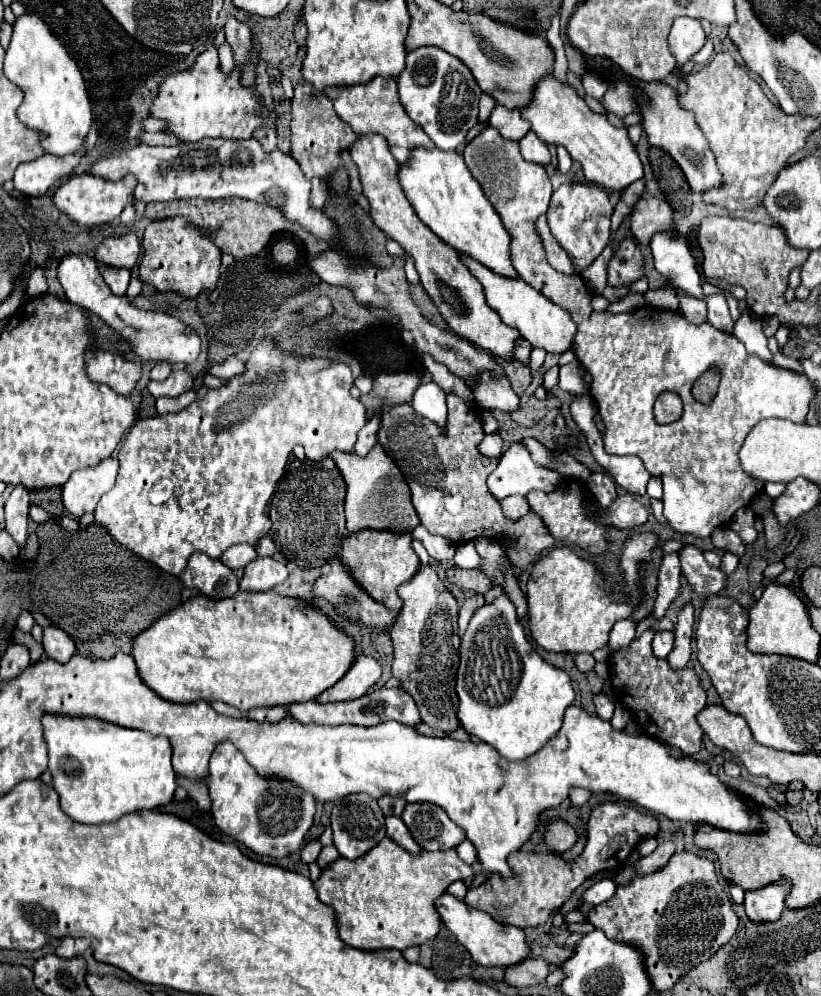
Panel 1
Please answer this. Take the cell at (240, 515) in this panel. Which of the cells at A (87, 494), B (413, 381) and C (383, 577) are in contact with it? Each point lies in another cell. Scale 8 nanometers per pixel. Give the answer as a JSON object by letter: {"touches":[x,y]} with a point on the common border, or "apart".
{"A":{"touches":[113,483]},"B":{"touches":[363,405]},"C":"apart"}

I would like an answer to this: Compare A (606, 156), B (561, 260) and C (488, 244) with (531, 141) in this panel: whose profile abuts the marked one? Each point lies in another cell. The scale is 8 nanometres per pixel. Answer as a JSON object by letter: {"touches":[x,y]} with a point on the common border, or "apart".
{"A":{"touches":[539,137]},"B":"apart","C":"apart"}

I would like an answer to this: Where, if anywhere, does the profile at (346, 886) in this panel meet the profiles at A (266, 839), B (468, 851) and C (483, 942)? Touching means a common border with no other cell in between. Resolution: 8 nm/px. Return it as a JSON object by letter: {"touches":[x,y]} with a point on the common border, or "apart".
{"A":"apart","B":{"touches":[462,858]},"C":{"touches":[437,909]}}

